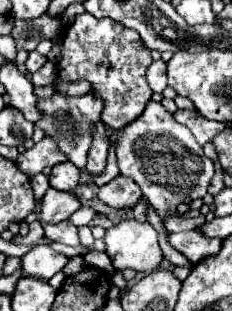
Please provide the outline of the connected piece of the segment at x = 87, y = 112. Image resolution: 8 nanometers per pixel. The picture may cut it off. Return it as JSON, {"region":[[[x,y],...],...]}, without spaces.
{"region":[[[55,89],[51,97],[39,99],[39,109],[43,109],[43,117],[35,123],[35,127],[41,129],[45,133],[45,137],[55,137],[59,151],[65,157],[69,157],[71,163],[75,163],[79,169],[83,169],[85,159],[87,159],[87,151],[91,147],[91,141],[93,141],[91,129],[95,125],[103,123],[103,119],[101,119],[103,99],[95,97],[93,89],[89,93],[85,93],[83,97],[63,97],[63,93],[59,93]]]}

